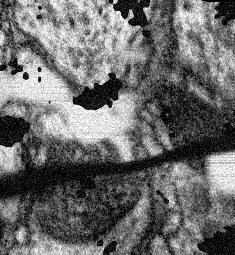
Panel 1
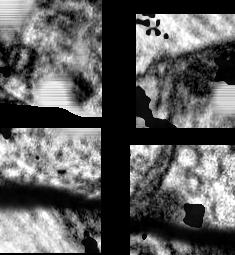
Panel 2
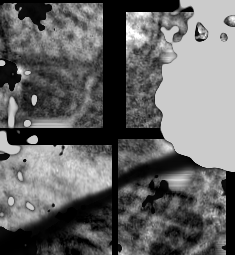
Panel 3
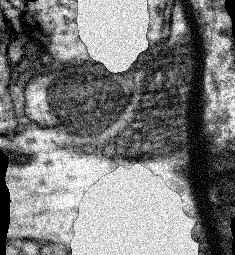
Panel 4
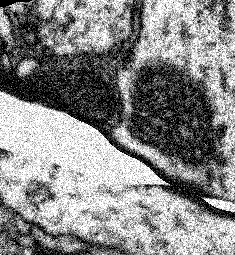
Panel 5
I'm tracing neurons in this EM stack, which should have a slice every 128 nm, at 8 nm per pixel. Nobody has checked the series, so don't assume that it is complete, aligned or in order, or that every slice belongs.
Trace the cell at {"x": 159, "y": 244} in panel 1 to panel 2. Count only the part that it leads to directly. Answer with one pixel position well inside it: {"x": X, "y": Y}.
{"x": 17, "y": 87}

